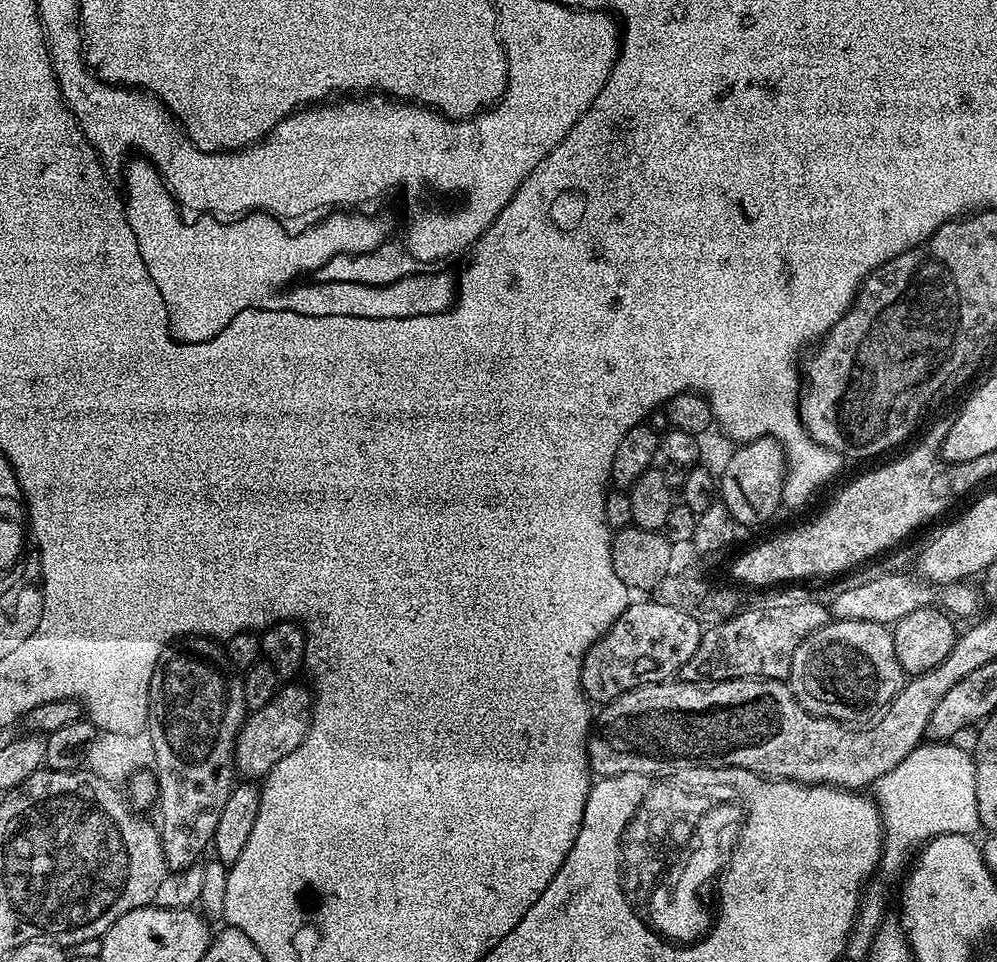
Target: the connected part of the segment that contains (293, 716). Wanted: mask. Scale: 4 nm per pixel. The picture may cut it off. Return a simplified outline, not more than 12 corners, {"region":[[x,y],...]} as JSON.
{"region":[[277,691],[245,719],[234,768],[263,778],[306,738],[313,693]]}

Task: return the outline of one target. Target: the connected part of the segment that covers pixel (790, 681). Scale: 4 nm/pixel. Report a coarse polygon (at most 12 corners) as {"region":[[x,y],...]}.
{"region":[[833,619],[786,683],[852,726],[904,687],[889,625]]}

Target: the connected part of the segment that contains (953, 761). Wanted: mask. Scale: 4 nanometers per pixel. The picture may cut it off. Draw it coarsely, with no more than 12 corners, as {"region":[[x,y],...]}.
{"region":[[921,742],[874,785],[881,865],[981,831],[976,762]]}

